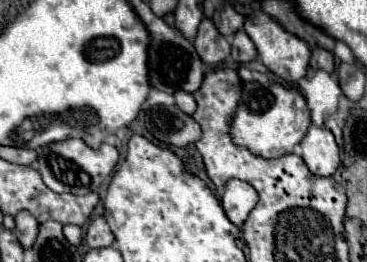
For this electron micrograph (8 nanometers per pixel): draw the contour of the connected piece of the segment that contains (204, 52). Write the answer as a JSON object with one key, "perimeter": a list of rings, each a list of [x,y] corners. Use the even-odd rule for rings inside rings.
{"perimeter":[[[203,17],[201,25],[199,25],[199,33],[193,39],[195,51],[199,53],[199,57],[203,59],[203,63],[207,65],[217,65],[221,61],[225,61],[229,57],[231,45],[227,43],[227,39],[223,35],[219,35],[219,29],[215,27],[213,19]]]}

